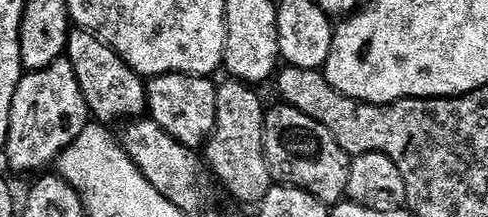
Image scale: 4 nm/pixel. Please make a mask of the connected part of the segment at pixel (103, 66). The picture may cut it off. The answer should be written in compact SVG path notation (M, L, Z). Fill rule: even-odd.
M75 30L67 37L66 59L77 74L87 111L92 117L119 120L122 116L139 116L147 112L147 84L113 49L91 32Z

